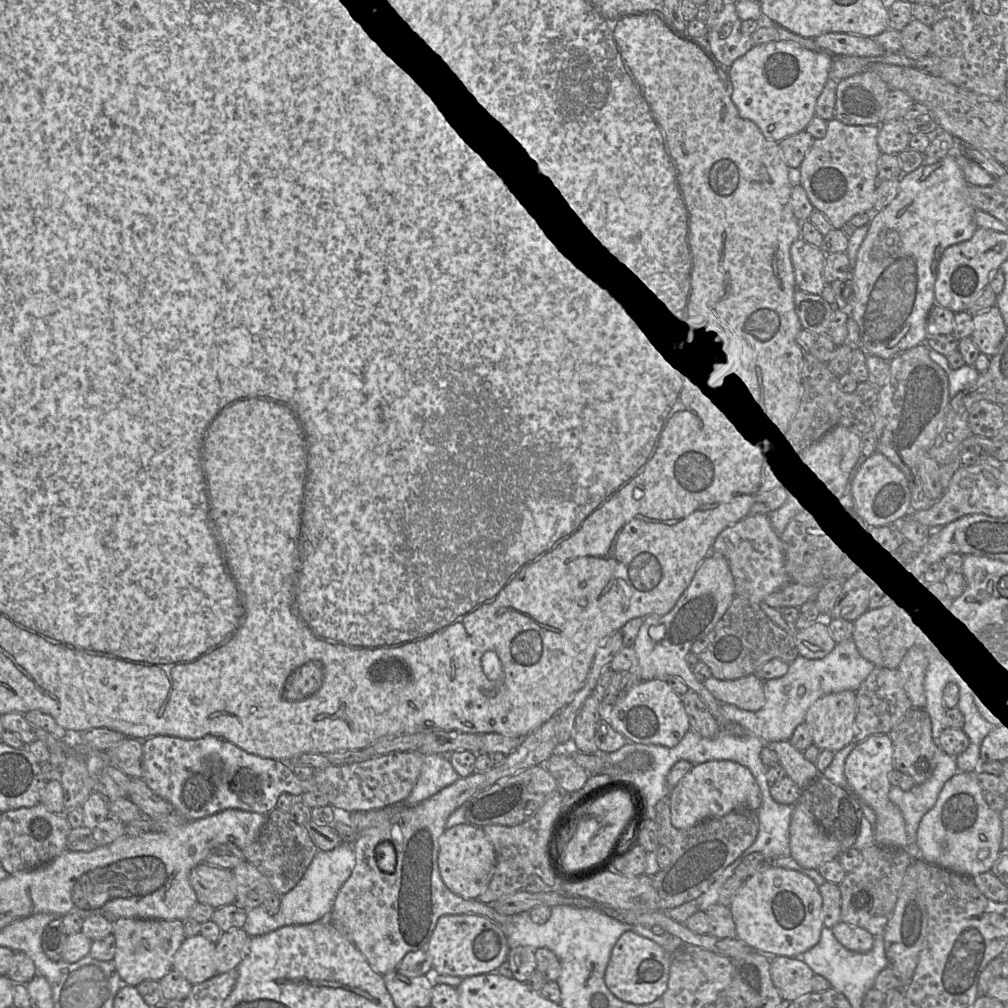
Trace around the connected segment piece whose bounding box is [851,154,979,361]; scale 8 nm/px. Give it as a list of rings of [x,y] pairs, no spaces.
[[[949,154],[933,164],[922,164],[914,171],[903,174],[899,180],[898,191],[894,199],[881,211],[874,212],[868,224],[868,232],[862,241],[853,268],[854,281],[856,283],[856,296],[854,306],[851,310],[851,318],[854,319],[858,326],[860,337],[860,349],[866,355],[875,355],[884,360],[890,361],[896,355],[907,351],[926,341],[928,336],[926,332],[926,322],[931,308],[935,304],[934,284],[937,278],[938,263],[943,251],[954,244],[970,239],[978,226],[974,220],[975,209],[966,201],[966,180],[959,168],[956,159]]]

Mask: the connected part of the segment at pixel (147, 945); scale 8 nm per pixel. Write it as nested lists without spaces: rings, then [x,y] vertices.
[[[120,918],[113,925],[116,940],[114,963],[123,984],[137,986],[146,980],[160,981],[173,969],[176,952],[186,939],[182,920]]]

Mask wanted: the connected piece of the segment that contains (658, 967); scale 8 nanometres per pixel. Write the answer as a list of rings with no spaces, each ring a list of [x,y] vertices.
[[[633,931],[622,933],[611,953],[605,970],[608,989],[620,1000],[632,1004],[648,1004],[665,992],[669,979],[671,954],[654,941]]]

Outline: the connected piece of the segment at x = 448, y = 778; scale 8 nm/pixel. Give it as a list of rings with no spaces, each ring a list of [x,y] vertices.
[[[432,754],[424,757],[420,776],[407,799],[392,806],[412,806],[421,803],[440,790],[456,782],[460,776],[450,760],[442,755]]]

